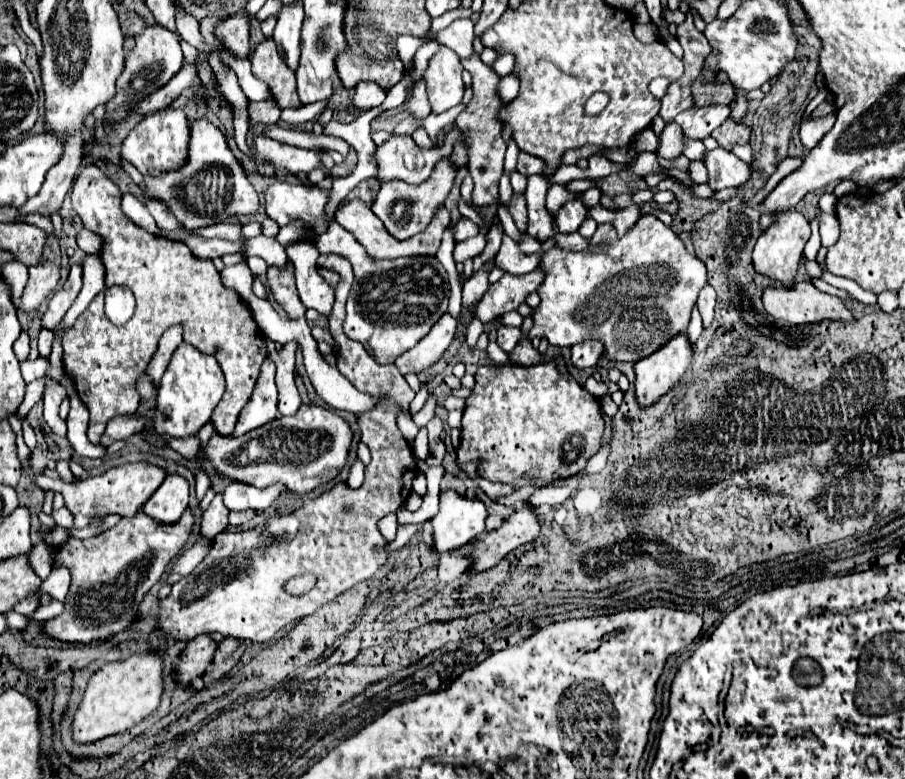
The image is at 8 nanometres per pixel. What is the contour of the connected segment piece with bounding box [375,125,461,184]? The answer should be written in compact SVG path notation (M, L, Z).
M454 125L446 134L443 145L437 150L421 150L409 134L391 136L383 146L377 148L377 164L379 174L377 180L405 180L409 184L419 184L429 178L435 162L443 156L450 156L457 140L461 139L461 131Z

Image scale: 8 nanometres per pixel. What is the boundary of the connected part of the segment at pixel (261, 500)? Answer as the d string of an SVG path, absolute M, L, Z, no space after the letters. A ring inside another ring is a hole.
M231 480L225 488L225 506L229 510L265 510L267 506L271 506L271 502L285 490L285 486L273 484L267 488L255 488L251 484L239 482L239 480Z

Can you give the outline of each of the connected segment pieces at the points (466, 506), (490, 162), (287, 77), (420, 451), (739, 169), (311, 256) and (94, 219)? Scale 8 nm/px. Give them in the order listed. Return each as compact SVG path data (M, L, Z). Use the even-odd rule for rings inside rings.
M443 490L439 514L431 520L435 550L447 552L481 536L485 530L487 506L479 498L467 498L457 490Z
M471 54L469 58L461 58L461 64L469 70L473 76L473 98L467 104L467 108L457 116L455 124L465 132L465 142L469 146L469 174L475 182L473 190L473 204L475 206L501 206L499 198L499 178L503 174L503 156L507 150L507 142L503 138L503 124L499 120L499 112L503 108L503 100L499 96L499 74L481 62L479 54Z
M265 38L261 44L257 44L249 60L253 62L253 76L269 86L269 92L281 110L301 108L301 100L295 90L295 74L277 52L273 38Z
M421 428L419 430L418 435L416 436L414 443L413 443L413 449L415 454L421 459L425 460L428 453L429 453L429 448L428 448L428 431L427 429Z
M715 148L705 154L705 164L709 168L709 186L713 190L723 190L723 188L735 188L745 184L749 180L751 168L743 160L739 160L733 152ZM715 160L721 160L721 170L715 170Z
M309 236L295 240L293 248L287 248L287 256L295 264L297 290L305 308L315 308L323 314L329 314L333 308L333 290L315 268L315 262L319 258L315 240Z
M97 164L81 168L71 188L71 202L83 226L105 240L99 254L107 270L105 286L127 286L137 298L133 318L125 326L113 326L103 312L103 292L99 292L89 308L63 334L65 372L75 378L77 394L91 414L87 438L97 444L113 416L131 414L139 408L141 398L135 390L135 382L147 370L161 334L173 324L183 324L185 342L191 342L205 354L213 354L223 368L227 390L211 420L221 436L229 436L237 424L239 412L251 398L259 366L267 356L261 330L239 294L223 286L211 260L193 256L183 242L169 242L167 238L157 238L135 226L121 214L119 200L121 190Z

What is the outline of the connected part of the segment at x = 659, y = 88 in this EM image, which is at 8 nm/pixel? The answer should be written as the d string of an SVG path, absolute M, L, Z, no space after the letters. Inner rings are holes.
M658 77L650 82L648 89L655 98L661 100L671 82L669 78Z

